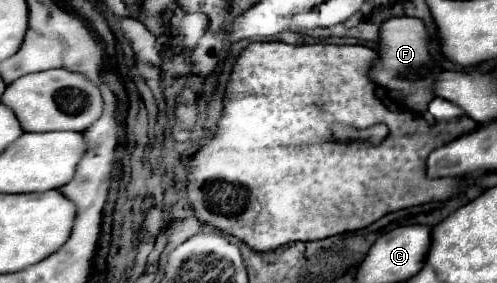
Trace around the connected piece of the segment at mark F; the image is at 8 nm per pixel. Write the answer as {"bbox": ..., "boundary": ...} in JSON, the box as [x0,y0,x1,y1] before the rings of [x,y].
{"bbox":[368,18,440,112],"boundary":[[[390,18],[380,26],[378,40],[378,60],[374,68],[370,68],[368,76],[372,82],[382,86],[384,90],[398,92],[400,100],[414,112],[426,112],[428,102],[434,98],[432,84],[440,72],[440,66],[428,54],[428,32],[422,20],[418,18]]]}

